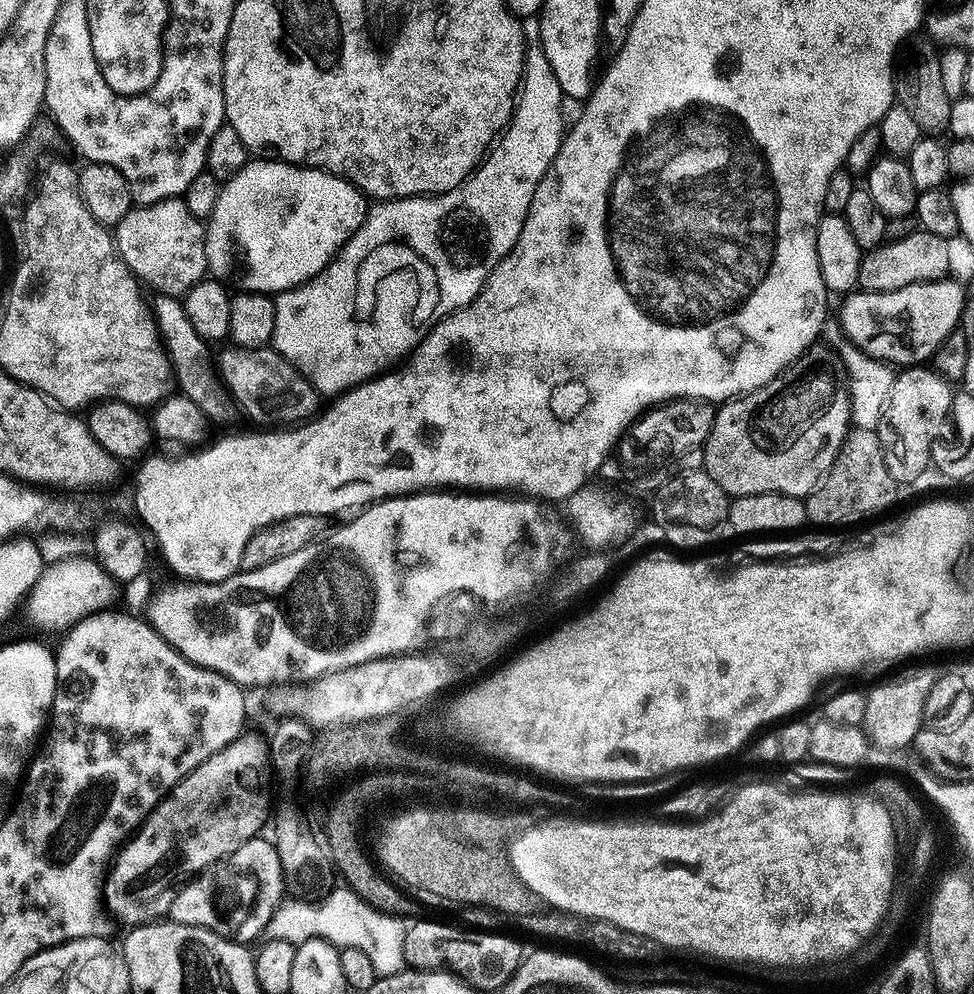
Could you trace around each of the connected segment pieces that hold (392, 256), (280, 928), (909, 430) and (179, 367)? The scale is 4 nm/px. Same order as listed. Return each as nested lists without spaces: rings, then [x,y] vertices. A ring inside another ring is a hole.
[[[528,18],[523,21],[522,27],[526,45],[524,49],[524,75],[518,89],[522,98],[517,99],[514,118],[508,121],[508,127],[495,141],[491,151],[485,155],[480,167],[468,179],[449,192],[439,192],[436,196],[407,196],[401,200],[381,200],[373,203],[369,207],[368,213],[364,215],[362,226],[358,226],[358,230],[340,247],[336,257],[313,280],[299,284],[296,288],[287,288],[275,297],[276,309],[274,310],[274,334],[272,335],[271,347],[279,352],[289,364],[294,365],[297,372],[301,376],[305,376],[317,392],[343,394],[349,389],[355,388],[356,385],[389,371],[395,365],[392,364],[395,360],[401,359],[400,361],[403,361],[413,348],[420,345],[426,333],[442,317],[452,315],[458,309],[466,307],[468,303],[475,300],[480,292],[480,287],[484,285],[486,278],[494,270],[494,266],[498,266],[498,262],[502,262],[502,258],[506,258],[506,254],[512,249],[514,242],[518,242],[518,234],[522,234],[522,226],[526,222],[526,214],[530,210],[532,190],[538,186],[538,182],[542,182],[546,170],[552,167],[566,131],[566,123],[564,124],[559,110],[556,109],[560,100],[562,101],[562,93],[558,86],[558,78],[554,74],[554,70],[550,70],[550,62],[546,62],[546,54],[540,45],[540,25],[535,19]]]
[[[340,886],[340,887],[337,887],[332,893],[330,893],[329,896],[327,896],[323,900],[319,901],[319,903],[317,903],[317,904],[312,903],[312,902],[297,902],[295,899],[292,899],[292,898],[285,899],[274,910],[274,914],[270,918],[270,922],[266,922],[266,926],[264,927],[264,931],[262,933],[262,936],[263,936],[264,940],[290,940],[290,941],[293,941],[293,942],[299,942],[301,940],[315,940],[315,939],[317,939],[317,940],[326,940],[326,939],[329,939],[329,936],[330,936],[330,939],[331,939],[332,943],[337,945],[337,946],[339,946],[340,948],[357,948],[358,950],[364,951],[364,953],[366,953],[366,955],[370,958],[371,964],[374,965],[374,970],[376,971],[377,977],[381,977],[381,976],[393,976],[394,974],[398,974],[399,972],[405,971],[406,965],[405,965],[405,962],[404,962],[404,947],[406,946],[406,930],[407,929],[408,929],[408,924],[405,923],[405,921],[403,919],[401,919],[401,917],[399,915],[391,916],[388,913],[380,913],[378,910],[372,909],[367,904],[367,902],[362,899],[362,897],[360,897],[356,892],[353,892],[349,887],[347,887],[347,886]],[[328,924],[340,924],[340,932],[336,932],[334,934],[331,933],[331,936],[330,936],[330,933],[328,933]]]
[[[908,366],[895,373],[890,394],[886,398],[875,429],[882,446],[882,454],[886,458],[886,470],[890,470],[890,474],[900,486],[914,483],[927,470],[928,463],[932,460],[932,443],[935,442],[936,435],[943,430],[944,424],[946,428],[952,411],[953,385],[931,367],[924,367],[928,366]]]
[[[162,294],[156,300],[152,304],[153,316],[156,317],[157,328],[172,363],[174,380],[179,393],[194,402],[202,415],[213,425],[214,423],[232,425],[240,416],[239,405],[221,382],[213,363],[211,366],[207,341],[194,330],[190,318],[186,316],[183,303],[177,297]]]

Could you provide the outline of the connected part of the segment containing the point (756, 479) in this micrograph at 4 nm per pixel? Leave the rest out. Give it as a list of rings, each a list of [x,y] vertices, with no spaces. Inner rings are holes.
[[[816,350],[809,351],[768,384],[723,401],[717,407],[714,426],[702,445],[703,471],[708,472],[710,478],[714,478],[714,482],[718,482],[718,486],[722,486],[732,498],[771,492],[806,498],[820,485],[834,462],[850,431],[851,419],[852,404],[848,400],[847,387],[836,389],[831,366],[820,360]]]

